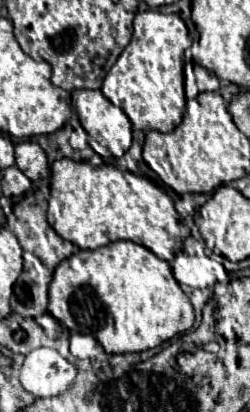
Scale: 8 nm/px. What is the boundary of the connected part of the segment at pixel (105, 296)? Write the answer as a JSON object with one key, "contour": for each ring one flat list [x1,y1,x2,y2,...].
{"contour":[[114,241,94,251,76,251,56,267,48,295,48,311,66,329,82,335,92,335,108,355,154,349,164,341,172,339,174,335,192,329,194,325,192,303,174,279,170,265,156,257,150,249,136,245,132,241]]}

